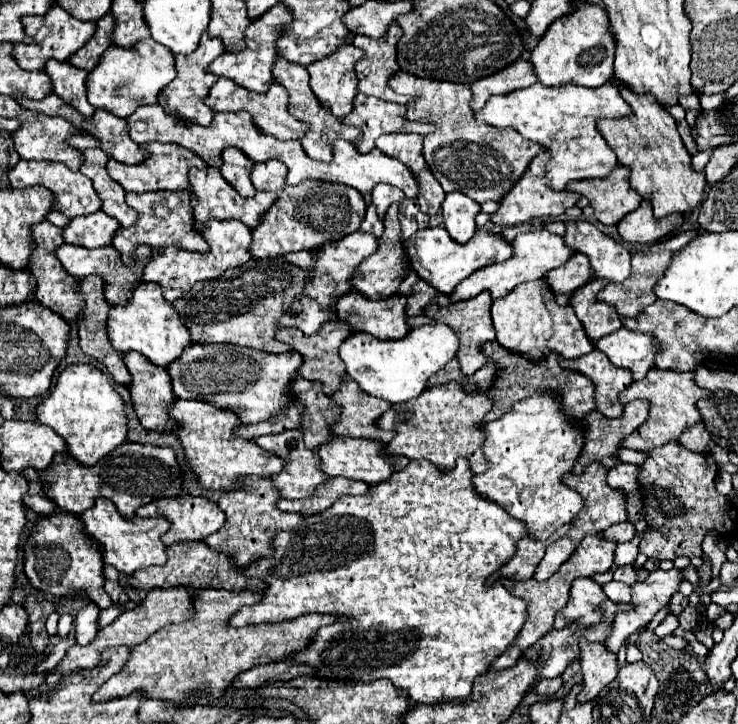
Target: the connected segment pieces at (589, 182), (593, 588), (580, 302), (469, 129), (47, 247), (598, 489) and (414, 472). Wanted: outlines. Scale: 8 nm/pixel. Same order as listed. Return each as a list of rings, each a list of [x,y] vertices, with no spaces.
[[[618,166],[614,174],[606,178],[586,178],[582,182],[570,182],[566,192],[576,192],[588,198],[590,206],[594,208],[594,218],[600,224],[612,226],[618,224],[622,216],[632,212],[640,204],[640,196],[628,182],[630,170]]]
[[[578,578],[570,586],[570,600],[554,618],[554,628],[566,628],[572,620],[590,628],[602,620],[600,602],[606,600],[600,584],[592,578]]]
[[[588,282],[582,288],[578,288],[574,296],[570,296],[570,306],[574,306],[574,312],[584,324],[586,336],[590,336],[590,340],[600,340],[602,336],[622,326],[618,312],[612,306],[596,300],[596,294],[606,284],[608,282]]]
[[[396,72],[390,78],[390,86],[396,94],[408,94],[412,100],[406,104],[404,118],[416,122],[432,122],[436,132],[424,136],[424,160],[442,184],[444,192],[462,192],[478,204],[486,200],[502,198],[524,174],[530,160],[542,152],[538,144],[524,140],[512,128],[494,128],[478,124],[470,108],[472,92],[464,84],[438,82],[428,78],[414,78],[406,72]]]
[[[42,220],[42,222],[38,222],[38,226],[34,226],[34,230],[30,230],[30,232],[32,232],[32,238],[34,238],[34,254],[30,256],[30,266],[26,266],[26,268],[28,268],[28,272],[32,274],[32,278],[36,280],[34,300],[40,302],[42,306],[50,308],[52,312],[60,314],[64,320],[72,320],[74,316],[78,316],[78,314],[82,312],[82,302],[84,302],[84,298],[82,298],[82,294],[78,294],[78,292],[74,290],[76,278],[70,276],[70,274],[64,270],[64,266],[60,264],[60,260],[56,258],[58,246],[64,244],[64,240],[62,240],[62,228],[50,224],[48,220]]]
[[[594,462],[580,476],[566,474],[562,482],[582,494],[584,506],[578,514],[578,526],[586,526],[590,534],[600,534],[612,524],[626,520],[626,498],[620,490],[612,490],[606,484],[604,466]]]
[[[466,458],[456,460],[456,468],[450,472],[440,472],[434,468],[428,460],[410,460],[410,464],[398,472],[394,472],[386,482],[380,482],[378,486],[370,486],[368,494],[364,496],[342,496],[338,498],[328,510],[306,516],[302,520],[302,526],[294,532],[282,532],[276,534],[274,538],[274,554],[270,558],[262,558],[258,562],[250,562],[248,566],[242,568],[242,572],[250,578],[258,578],[266,582],[266,590],[262,594],[262,602],[254,606],[244,606],[238,610],[230,626],[242,628],[248,624],[264,624],[264,622],[282,622],[282,620],[292,620],[298,618],[300,614],[312,614],[312,612],[322,612],[322,614],[334,614],[338,616],[338,622],[332,626],[324,626],[314,634],[314,640],[308,642],[306,650],[292,654],[286,658],[290,664],[308,664],[314,668],[316,678],[324,680],[362,680],[362,682],[374,682],[380,678],[392,680],[392,684],[398,690],[404,690],[410,702],[420,702],[420,704],[442,704],[442,702],[452,702],[452,700],[464,700],[470,696],[472,682],[478,674],[484,674],[488,666],[506,650],[512,640],[518,636],[522,622],[526,620],[526,604],[512,596],[500,582],[492,586],[484,586],[490,574],[494,574],[506,560],[510,560],[516,552],[516,544],[520,538],[526,536],[526,526],[520,520],[514,520],[510,514],[506,514],[498,504],[484,500],[478,496],[474,486],[470,484],[472,472],[470,464]]]

